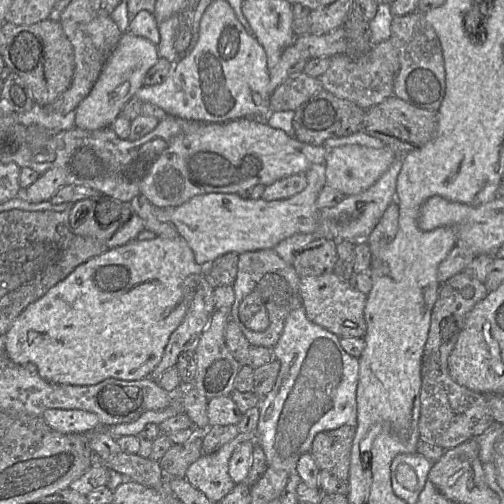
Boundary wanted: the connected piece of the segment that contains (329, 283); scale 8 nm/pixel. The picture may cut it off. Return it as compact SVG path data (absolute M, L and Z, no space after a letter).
M333 272L321 276L301 278L300 294L309 320L340 338L363 338L367 331L364 309L367 295L342 280Z

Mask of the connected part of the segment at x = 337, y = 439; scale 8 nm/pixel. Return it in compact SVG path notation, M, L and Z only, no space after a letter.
M343 425L318 433L312 442L311 455L320 470L326 470L343 481L348 481L352 444L356 427Z

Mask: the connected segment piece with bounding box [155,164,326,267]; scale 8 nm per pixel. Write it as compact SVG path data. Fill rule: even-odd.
M314 164L305 173L307 187L293 197L265 201L243 199L237 193L209 193L191 198L178 207L155 208L162 222L173 224L192 249L197 264L207 267L227 253L238 255L263 249L273 249L282 240L298 233L315 232L319 209L316 201L326 186L326 165Z

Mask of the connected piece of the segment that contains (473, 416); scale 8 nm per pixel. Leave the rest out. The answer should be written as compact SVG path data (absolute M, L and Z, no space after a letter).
M462 271L440 284L432 309L430 330L422 356L419 433L446 450L481 435L495 422L486 395L456 383L448 369L448 358L467 315L488 293L484 283Z

